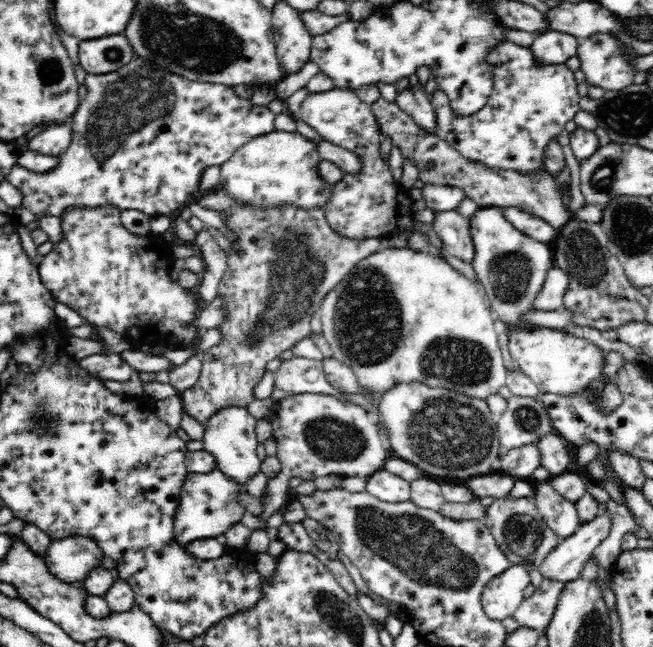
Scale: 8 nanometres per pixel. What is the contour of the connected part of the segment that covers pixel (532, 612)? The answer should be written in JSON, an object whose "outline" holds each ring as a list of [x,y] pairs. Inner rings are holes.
{"outline":[[[543,577],[532,594],[520,603],[513,617],[522,627],[538,631],[546,630],[558,608],[560,594],[564,592],[568,583]]]}

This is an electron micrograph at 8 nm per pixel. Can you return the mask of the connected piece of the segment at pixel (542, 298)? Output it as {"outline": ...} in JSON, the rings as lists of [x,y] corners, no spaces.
{"outline":[[[553,263],[535,303],[537,311],[552,312],[564,308],[564,298],[569,292],[570,281],[562,267]]]}

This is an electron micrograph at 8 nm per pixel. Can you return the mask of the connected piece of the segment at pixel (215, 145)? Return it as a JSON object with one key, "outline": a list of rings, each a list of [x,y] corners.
{"outline":[[[135,56],[129,63],[116,69],[114,72],[106,74],[85,75],[86,98],[81,105],[77,107],[75,112],[75,121],[72,126],[73,138],[70,146],[60,155],[60,162],[54,170],[50,172],[39,173],[22,165],[13,166],[9,169],[7,180],[10,181],[17,189],[24,193],[23,206],[31,210],[34,215],[41,214],[54,215],[59,218],[61,212],[72,205],[86,205],[90,207],[116,205],[122,210],[140,210],[151,217],[157,214],[174,216],[174,210],[178,210],[180,206],[186,205],[190,198],[195,198],[198,194],[198,183],[204,170],[210,166],[222,166],[233,154],[244,146],[251,138],[262,136],[274,132],[277,128],[274,125],[277,114],[268,109],[268,105],[254,104],[252,100],[244,100],[234,92],[232,86],[224,84],[214,84],[211,82],[196,82],[186,77],[174,74],[167,68],[140,56]]]}

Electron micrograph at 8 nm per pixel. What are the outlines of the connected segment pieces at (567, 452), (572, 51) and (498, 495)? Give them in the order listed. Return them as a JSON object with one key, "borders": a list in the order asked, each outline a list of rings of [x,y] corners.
{"borders":[[[[544,436],[536,444],[539,444],[542,451],[542,466],[550,470],[553,476],[571,471],[570,466],[575,455],[561,436]]],[[[558,31],[540,34],[530,48],[534,62],[542,66],[565,63],[568,58],[577,56],[579,41],[575,36]]],[[[493,472],[481,475],[480,478],[468,478],[462,484],[468,484],[467,487],[477,498],[490,496],[494,499],[503,499],[509,496],[519,479],[512,475]]]]}

